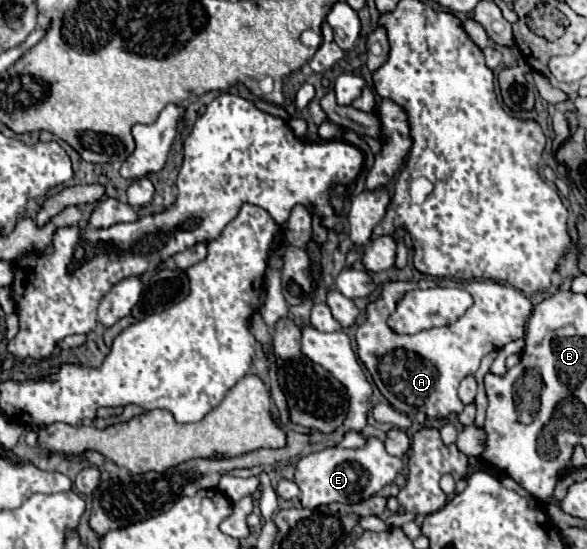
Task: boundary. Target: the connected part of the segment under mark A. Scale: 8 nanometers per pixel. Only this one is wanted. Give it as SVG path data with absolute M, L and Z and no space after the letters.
M427 278L426 281L417 282L416 287L411 282L385 284L381 296L367 306L367 320L357 328L355 340L361 362L371 372L377 388L395 410L407 416L425 412L431 420L445 420L451 414L461 414L463 402L457 396L459 382L477 372L481 358L491 350L503 348L507 342L525 336L525 322L531 316L533 304L527 296L523 296L521 290L509 284L499 284L493 280L457 282L457 286L469 290L475 300L463 318L451 326L423 330L413 336L395 334L387 326L387 318L403 295L416 288L433 286L433 280Z

